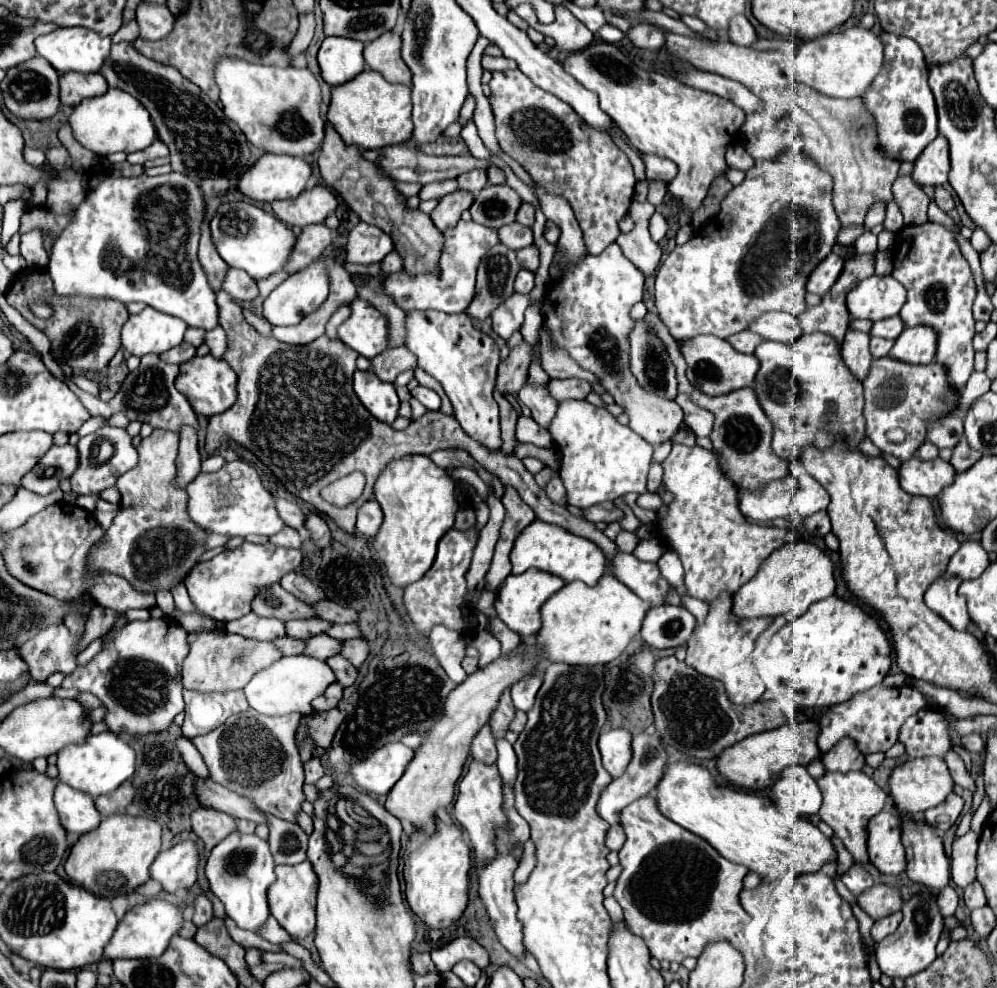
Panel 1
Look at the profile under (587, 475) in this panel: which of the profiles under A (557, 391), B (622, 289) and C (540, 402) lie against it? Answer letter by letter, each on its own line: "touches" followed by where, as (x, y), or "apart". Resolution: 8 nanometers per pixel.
A: touches (572, 398)
B: touches (640, 436)
C: touches (553, 415)

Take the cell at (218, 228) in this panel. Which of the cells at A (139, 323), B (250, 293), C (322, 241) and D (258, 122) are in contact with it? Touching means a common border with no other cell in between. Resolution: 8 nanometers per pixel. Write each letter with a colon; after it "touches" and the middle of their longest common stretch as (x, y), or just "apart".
A: apart
B: touches (244, 271)
C: touches (290, 254)
D: apart

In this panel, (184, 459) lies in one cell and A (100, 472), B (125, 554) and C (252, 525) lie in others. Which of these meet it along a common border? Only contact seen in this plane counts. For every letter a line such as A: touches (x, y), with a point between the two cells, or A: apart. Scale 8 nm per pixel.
A: apart
B: touches (175, 464)
C: touches (192, 479)

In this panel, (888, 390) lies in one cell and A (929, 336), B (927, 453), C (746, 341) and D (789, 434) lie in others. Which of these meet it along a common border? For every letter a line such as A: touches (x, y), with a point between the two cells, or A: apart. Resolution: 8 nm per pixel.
A: touches (909, 361)
B: touches (919, 447)
C: apart
D: touches (863, 407)

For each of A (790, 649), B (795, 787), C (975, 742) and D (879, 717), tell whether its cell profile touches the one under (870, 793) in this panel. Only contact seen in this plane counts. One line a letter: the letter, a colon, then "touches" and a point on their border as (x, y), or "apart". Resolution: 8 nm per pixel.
A: apart
B: touches (821, 794)
C: apart
D: apart

